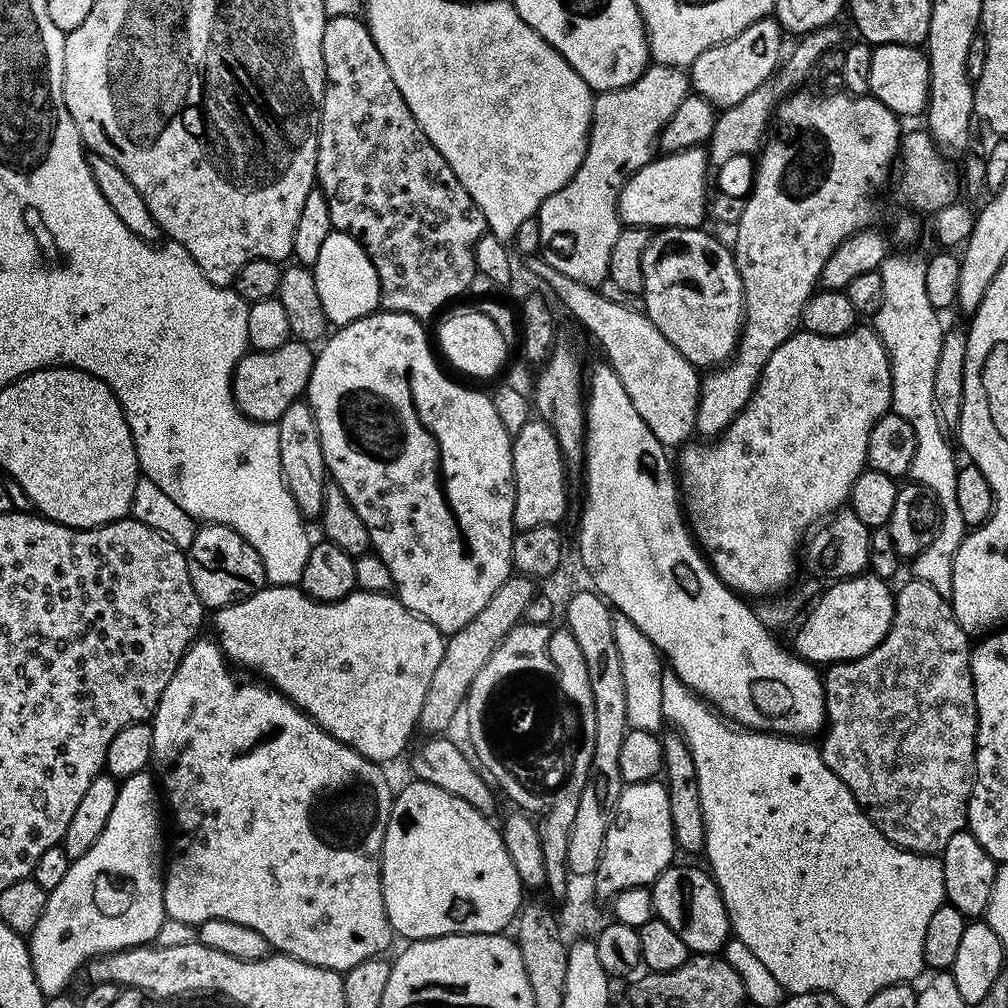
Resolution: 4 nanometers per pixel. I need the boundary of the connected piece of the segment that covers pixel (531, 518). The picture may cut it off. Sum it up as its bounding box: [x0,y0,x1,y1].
[512,418,568,529]

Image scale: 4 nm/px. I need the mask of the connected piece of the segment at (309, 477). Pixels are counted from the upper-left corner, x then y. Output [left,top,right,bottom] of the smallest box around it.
[276,399,330,517]

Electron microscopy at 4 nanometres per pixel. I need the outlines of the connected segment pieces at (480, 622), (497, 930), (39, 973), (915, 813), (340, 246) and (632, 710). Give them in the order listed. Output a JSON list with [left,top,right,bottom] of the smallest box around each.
[[419,574,538,734],[380,779,522,942],[27,771,166,997],[819,578,976,854],[314,231,380,326],[612,612,666,733]]

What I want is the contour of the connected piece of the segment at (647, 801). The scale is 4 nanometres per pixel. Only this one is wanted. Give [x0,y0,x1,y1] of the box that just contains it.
[594,778,677,898]

